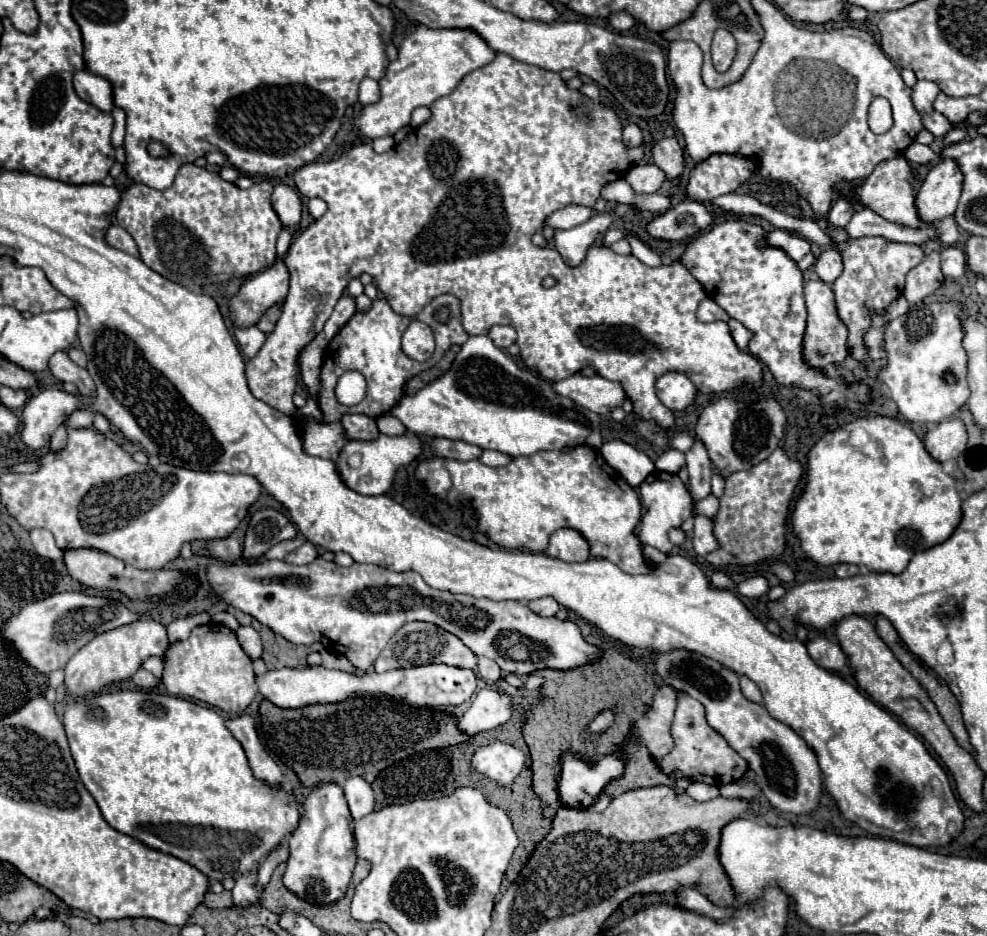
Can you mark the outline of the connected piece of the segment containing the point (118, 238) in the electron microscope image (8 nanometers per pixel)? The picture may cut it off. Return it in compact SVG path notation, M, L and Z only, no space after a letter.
M111 226L107 230L107 242L119 250L125 250L127 254L133 254L133 256L139 256L139 250L137 250L137 244L135 240L131 238L131 234L127 230L123 230L121 226Z

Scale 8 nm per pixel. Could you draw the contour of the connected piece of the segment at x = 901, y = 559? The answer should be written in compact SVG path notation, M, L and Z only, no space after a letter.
M873 416L873 418L859 418L855 422L849 422L847 426L843 428L837 428L835 432L829 432L825 434L821 440L817 440L817 444L809 450L807 454L807 476L805 476L805 488L801 490L799 498L795 500L795 506L793 506L793 512L791 512L791 528L793 532L797 534L799 538L799 544L803 548L803 552L815 560L817 564L821 566L835 566L835 564L841 564L841 562L847 562L847 564L857 564L857 566L867 566L869 570L873 572L891 572L891 574L901 574L911 556L915 552L921 552L921 550L927 550L935 544L941 544L943 540L947 540L953 530L957 528L959 520L961 520L961 498L959 498L959 492L955 488L955 480L945 474L941 470L941 464L935 462L929 452L923 448L921 440L915 436L915 432L909 428L909 426L903 426L899 420L895 418L887 418L887 416Z

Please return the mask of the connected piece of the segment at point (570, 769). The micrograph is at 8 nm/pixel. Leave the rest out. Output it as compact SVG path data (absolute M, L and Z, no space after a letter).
M635 740L621 754L605 756L595 766L587 766L583 760L567 754L563 760L563 774L559 778L559 796L563 806L571 808L587 808L605 788L611 778L619 778L625 768L623 754L631 754L637 748Z

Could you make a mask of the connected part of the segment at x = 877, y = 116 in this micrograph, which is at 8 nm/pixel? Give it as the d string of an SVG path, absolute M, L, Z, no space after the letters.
M875 98L869 106L869 128L875 134L883 134L893 124L892 110L890 103L885 98Z

